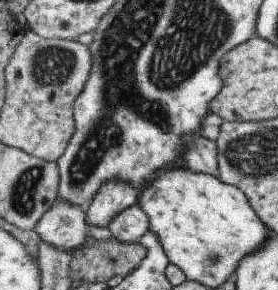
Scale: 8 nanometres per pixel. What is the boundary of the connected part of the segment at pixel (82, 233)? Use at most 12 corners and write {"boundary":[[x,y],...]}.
{"boundary":[[59,199],[36,229],[73,252],[90,236],[87,210]]}

